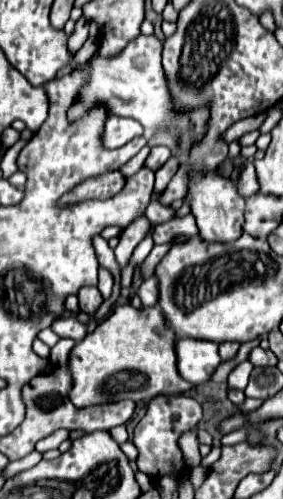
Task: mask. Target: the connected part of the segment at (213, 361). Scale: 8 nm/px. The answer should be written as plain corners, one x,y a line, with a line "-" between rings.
178,339
176,355
182,379
192,385
202,385
210,381
216,367
220,365
218,345
208,343
206,339

